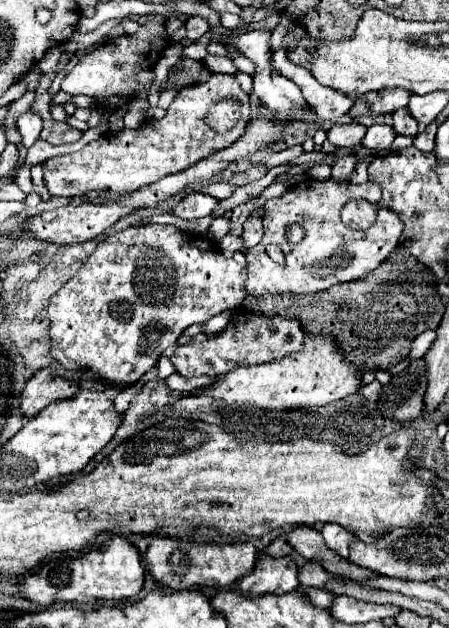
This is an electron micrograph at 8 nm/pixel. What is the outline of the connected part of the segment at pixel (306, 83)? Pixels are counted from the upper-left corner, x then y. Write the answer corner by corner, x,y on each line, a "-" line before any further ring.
284,38
280,49
273,53
272,62
274,67
280,71
282,75
286,75
288,79
296,81
298,87
302,87
302,93
306,97
306,101
310,103
310,107
316,111
316,115
324,121
336,121
342,115
346,115
350,111
350,107
354,105
354,99
332,91
328,87
322,87
312,75
310,71
298,65
292,65
290,61
286,61
286,48
290,47
290,43

